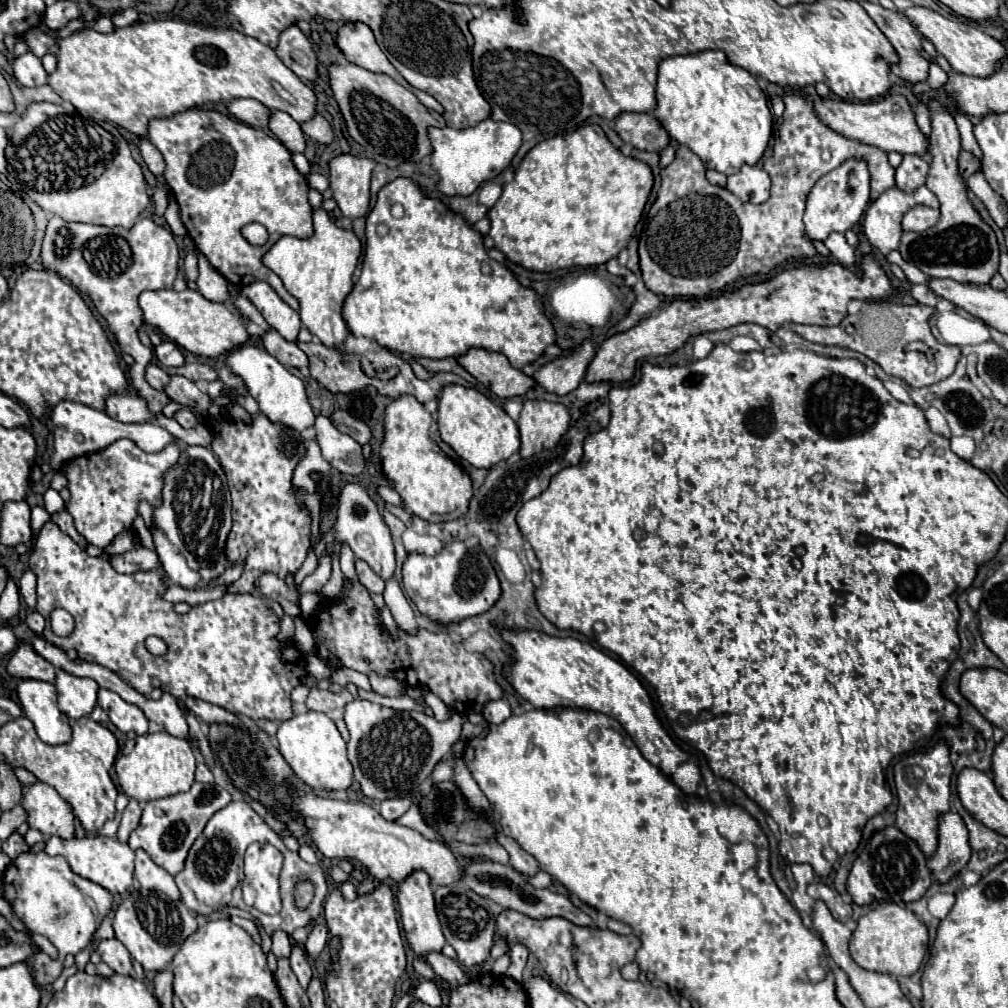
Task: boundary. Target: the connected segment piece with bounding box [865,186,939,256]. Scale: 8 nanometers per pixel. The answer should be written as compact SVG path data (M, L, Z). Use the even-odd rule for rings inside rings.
M927 186L917 188L915 194L903 194L899 188L891 188L883 192L877 198L877 202L869 204L865 212L865 234L883 256L899 248L903 232L903 214L915 204L939 208L937 196L931 190L927 190Z

